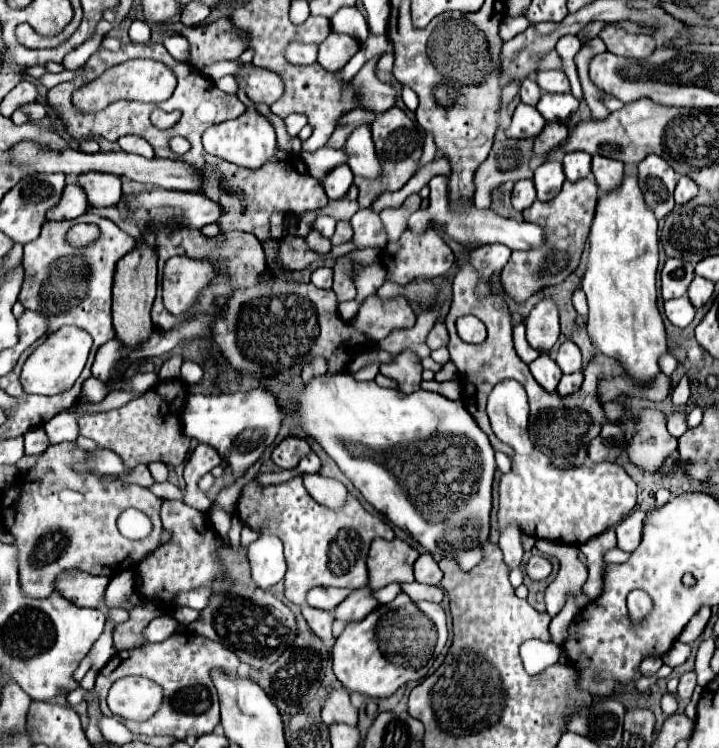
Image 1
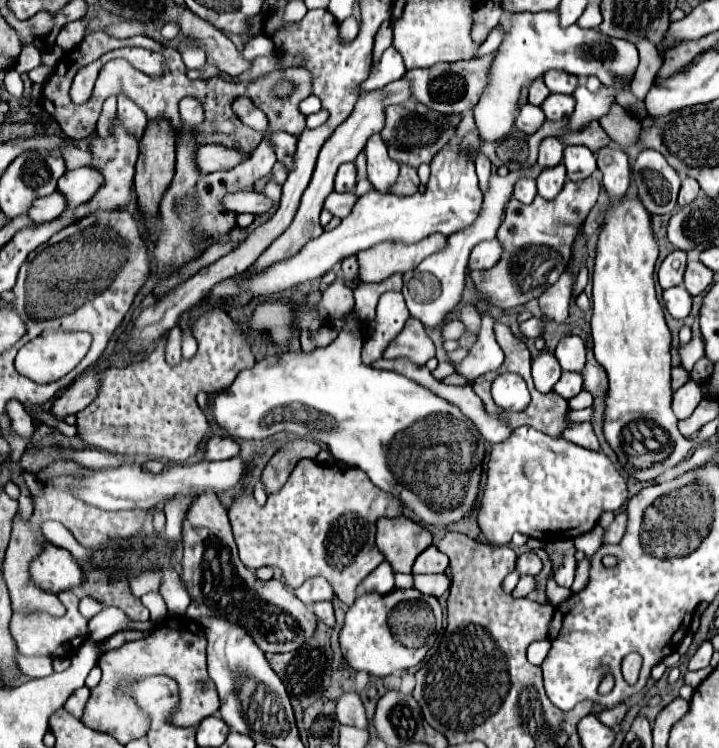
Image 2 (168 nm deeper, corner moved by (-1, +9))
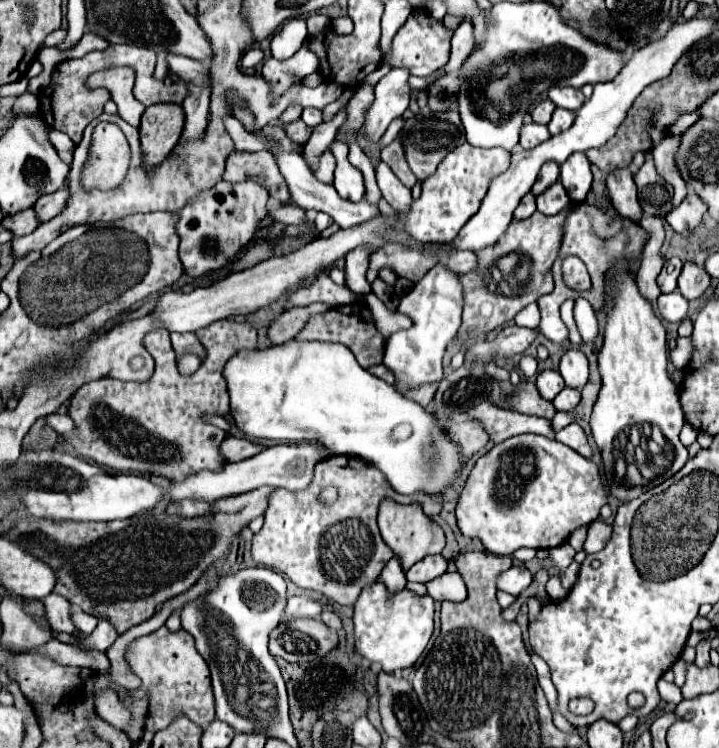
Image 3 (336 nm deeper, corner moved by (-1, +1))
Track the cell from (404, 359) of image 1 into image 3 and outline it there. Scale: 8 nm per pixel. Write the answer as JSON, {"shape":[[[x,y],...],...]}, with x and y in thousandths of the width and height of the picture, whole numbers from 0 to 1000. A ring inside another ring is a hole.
{"shape":[[[515,390],[506,401],[509,401],[509,406],[515,409],[515,414],[517,414],[517,420],[520,420],[520,428],[523,428],[523,439],[531,444],[534,452],[540,452],[542,447],[548,447],[548,444],[554,444],[554,441],[570,439],[573,428],[570,428],[565,420],[559,420],[559,417],[554,417],[554,414],[540,414],[540,412],[534,409],[534,404],[526,401],[517,390]]]}

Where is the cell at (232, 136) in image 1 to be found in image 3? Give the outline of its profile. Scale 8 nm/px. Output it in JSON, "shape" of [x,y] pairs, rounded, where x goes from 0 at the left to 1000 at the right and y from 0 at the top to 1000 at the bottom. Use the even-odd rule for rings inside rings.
{"shape":[[[306,243],[292,251],[292,257],[275,259],[275,265],[264,267],[253,283],[248,283],[248,316],[250,316],[250,350],[256,364],[267,372],[281,372],[284,366],[309,361],[317,356],[328,340],[342,332],[353,313],[362,305],[370,283],[373,257],[359,243],[331,243],[317,246]]]}

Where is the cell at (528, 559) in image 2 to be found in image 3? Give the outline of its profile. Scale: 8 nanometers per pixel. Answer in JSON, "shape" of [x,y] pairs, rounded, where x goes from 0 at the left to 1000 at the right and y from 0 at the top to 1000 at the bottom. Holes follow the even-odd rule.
{"shape":[[[712,757],[712,759],[707,759],[704,765],[698,765],[693,770],[690,783],[698,791],[720,797],[720,794],[726,794],[737,783],[737,778],[740,778],[740,767],[734,765],[734,759],[729,759],[729,757]]]}

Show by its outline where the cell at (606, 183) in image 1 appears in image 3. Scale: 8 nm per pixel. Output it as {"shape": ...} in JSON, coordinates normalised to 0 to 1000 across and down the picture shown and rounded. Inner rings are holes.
{"shape":[[[873,225],[848,230],[843,238],[843,249],[846,249],[846,259],[851,265],[857,283],[868,291],[890,297],[893,278],[885,262],[885,246],[879,241],[879,230]]]}

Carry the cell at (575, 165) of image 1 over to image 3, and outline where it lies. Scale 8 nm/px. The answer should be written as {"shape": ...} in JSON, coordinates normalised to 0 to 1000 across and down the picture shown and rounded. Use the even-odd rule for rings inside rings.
{"shape":[[[804,203],[779,222],[779,243],[787,251],[793,267],[798,270],[815,267],[823,246],[823,230],[815,206]]]}

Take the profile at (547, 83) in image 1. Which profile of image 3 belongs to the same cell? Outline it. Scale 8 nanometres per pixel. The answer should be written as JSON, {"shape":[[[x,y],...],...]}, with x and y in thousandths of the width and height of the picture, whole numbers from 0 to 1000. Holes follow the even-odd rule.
{"shape":[[[765,118],[765,134],[776,144],[787,144],[801,150],[812,139],[812,126],[804,118]]]}

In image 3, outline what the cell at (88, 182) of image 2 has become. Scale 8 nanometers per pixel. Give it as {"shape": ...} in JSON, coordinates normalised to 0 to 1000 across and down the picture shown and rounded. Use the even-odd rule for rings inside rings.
{"shape":[[[92,251],[72,259],[58,259],[45,275],[53,289],[53,297],[67,297],[70,291],[75,291],[92,275],[92,259]]]}

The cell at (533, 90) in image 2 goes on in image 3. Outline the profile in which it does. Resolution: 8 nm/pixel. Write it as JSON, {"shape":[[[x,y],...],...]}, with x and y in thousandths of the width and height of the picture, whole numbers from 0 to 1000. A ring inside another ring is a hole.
{"shape":[[[765,134],[751,136],[751,139],[740,147],[740,158],[743,158],[743,163],[745,163],[745,166],[762,166],[765,158],[768,158],[771,144],[773,144],[773,142],[771,142]]]}

